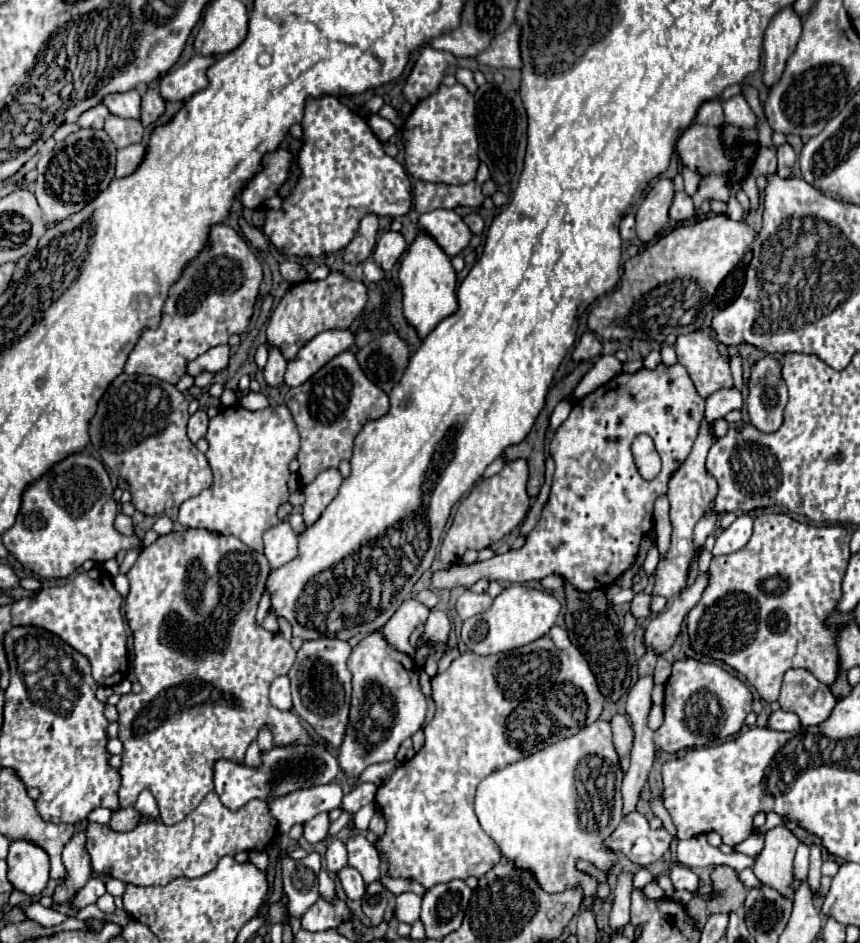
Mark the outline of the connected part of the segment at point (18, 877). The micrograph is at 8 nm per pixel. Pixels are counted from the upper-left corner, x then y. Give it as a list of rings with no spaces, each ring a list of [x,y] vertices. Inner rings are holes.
[[[14,841],[8,853],[8,881],[20,893],[30,899],[40,897],[48,885],[50,863],[44,849],[28,843]]]

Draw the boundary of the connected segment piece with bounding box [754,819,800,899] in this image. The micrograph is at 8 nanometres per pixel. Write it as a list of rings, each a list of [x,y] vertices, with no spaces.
[[[782,819],[780,825],[776,825],[774,829],[768,829],[764,837],[764,849],[758,855],[754,865],[754,873],[764,885],[780,891],[790,899],[794,897],[792,861],[794,861],[798,843],[800,841],[786,827],[786,819]]]

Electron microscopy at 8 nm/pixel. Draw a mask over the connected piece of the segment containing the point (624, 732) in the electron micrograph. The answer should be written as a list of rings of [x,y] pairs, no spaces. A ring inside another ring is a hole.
[[[616,713],[610,719],[610,725],[612,725],[614,747],[616,747],[616,753],[620,757],[620,767],[622,767],[622,771],[626,771],[628,769],[628,763],[630,763],[630,749],[632,749],[634,731],[632,731],[628,719],[624,715],[620,715],[620,713]]]

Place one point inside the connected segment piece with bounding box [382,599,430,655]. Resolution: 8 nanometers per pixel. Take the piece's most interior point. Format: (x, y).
(412, 614)

